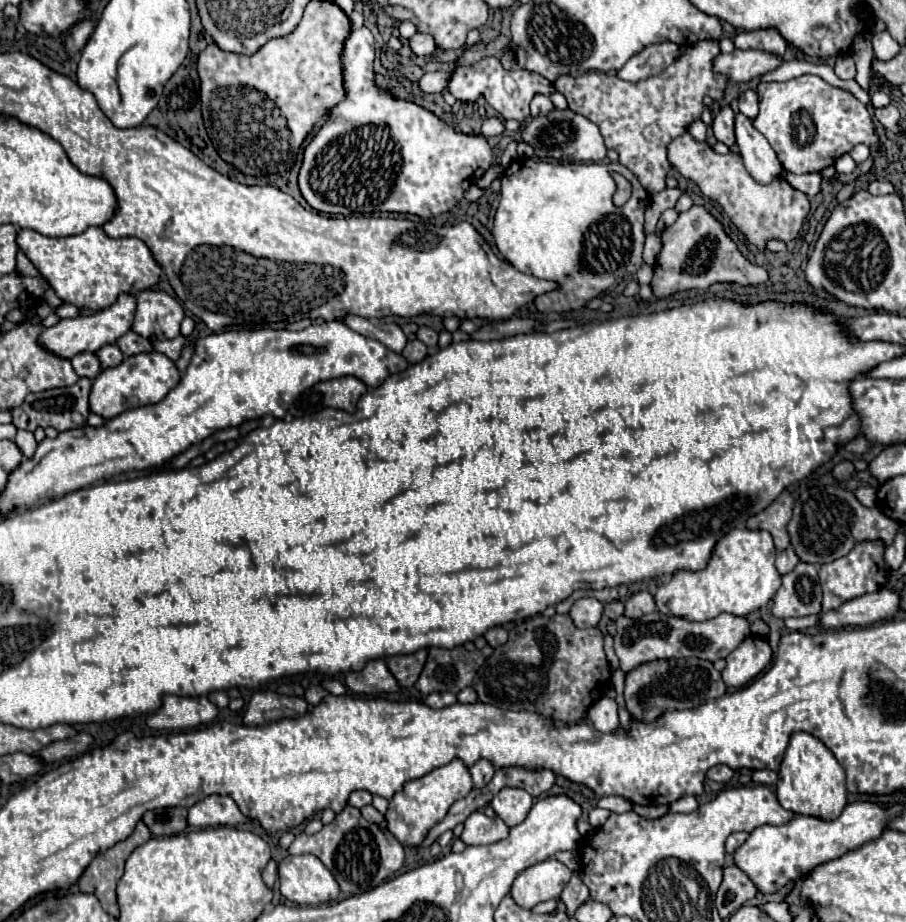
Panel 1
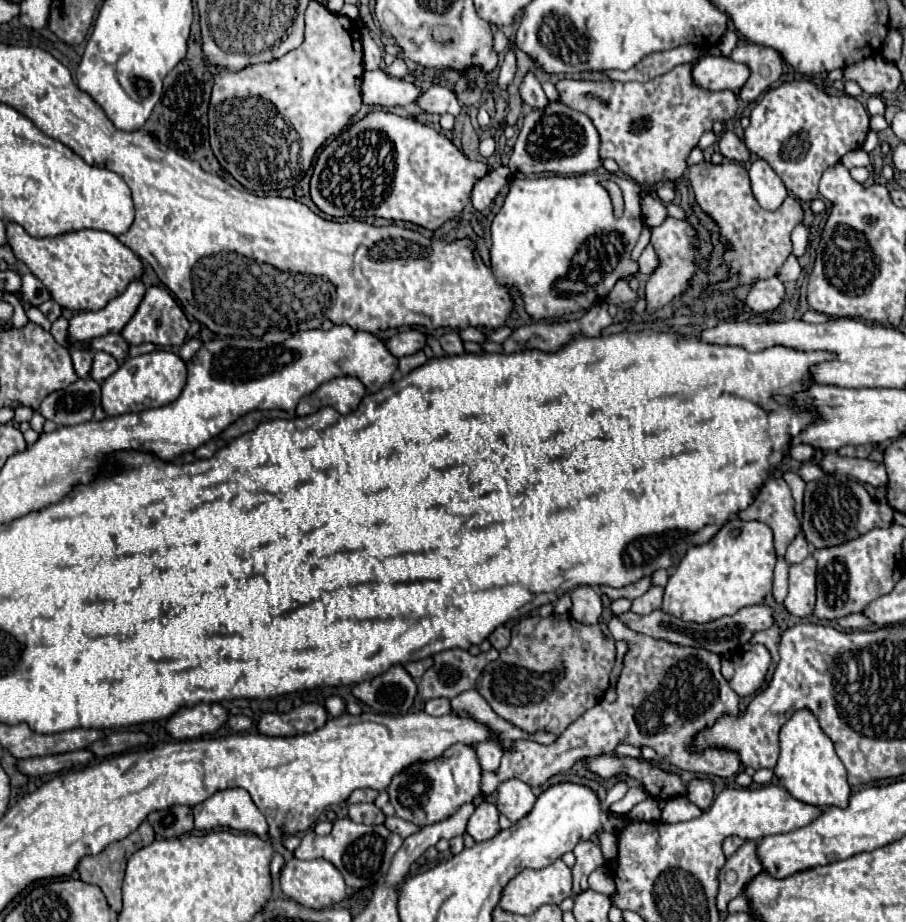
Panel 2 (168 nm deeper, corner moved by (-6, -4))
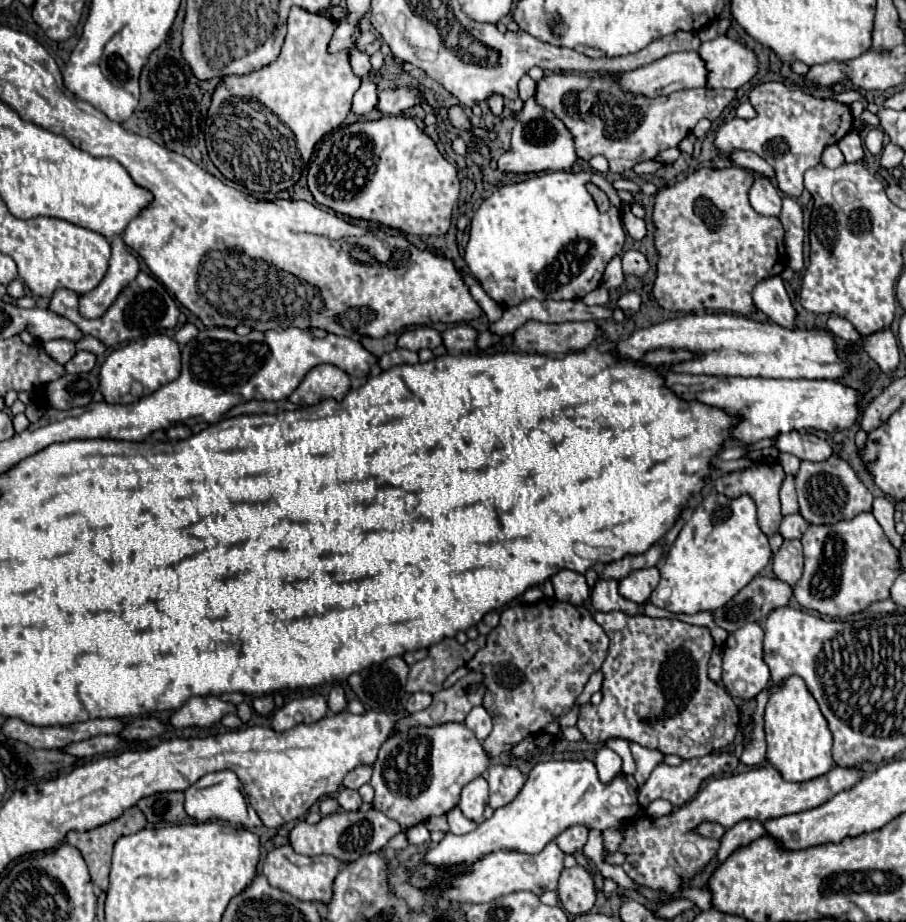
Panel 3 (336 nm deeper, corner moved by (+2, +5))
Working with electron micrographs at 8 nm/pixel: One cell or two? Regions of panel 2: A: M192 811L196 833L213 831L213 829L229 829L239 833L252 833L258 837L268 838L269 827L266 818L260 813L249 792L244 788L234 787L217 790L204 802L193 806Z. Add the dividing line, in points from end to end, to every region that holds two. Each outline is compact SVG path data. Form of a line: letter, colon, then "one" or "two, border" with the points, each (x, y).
A: one

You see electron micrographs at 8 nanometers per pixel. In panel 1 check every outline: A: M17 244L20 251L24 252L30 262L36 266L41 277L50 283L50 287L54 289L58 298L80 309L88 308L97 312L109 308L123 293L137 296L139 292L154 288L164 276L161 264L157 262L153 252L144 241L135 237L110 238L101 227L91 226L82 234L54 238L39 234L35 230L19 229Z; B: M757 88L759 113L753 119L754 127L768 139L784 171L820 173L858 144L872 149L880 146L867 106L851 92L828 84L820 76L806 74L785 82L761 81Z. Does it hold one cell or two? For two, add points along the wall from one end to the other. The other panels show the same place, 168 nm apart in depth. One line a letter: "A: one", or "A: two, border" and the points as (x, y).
A: one
B: one

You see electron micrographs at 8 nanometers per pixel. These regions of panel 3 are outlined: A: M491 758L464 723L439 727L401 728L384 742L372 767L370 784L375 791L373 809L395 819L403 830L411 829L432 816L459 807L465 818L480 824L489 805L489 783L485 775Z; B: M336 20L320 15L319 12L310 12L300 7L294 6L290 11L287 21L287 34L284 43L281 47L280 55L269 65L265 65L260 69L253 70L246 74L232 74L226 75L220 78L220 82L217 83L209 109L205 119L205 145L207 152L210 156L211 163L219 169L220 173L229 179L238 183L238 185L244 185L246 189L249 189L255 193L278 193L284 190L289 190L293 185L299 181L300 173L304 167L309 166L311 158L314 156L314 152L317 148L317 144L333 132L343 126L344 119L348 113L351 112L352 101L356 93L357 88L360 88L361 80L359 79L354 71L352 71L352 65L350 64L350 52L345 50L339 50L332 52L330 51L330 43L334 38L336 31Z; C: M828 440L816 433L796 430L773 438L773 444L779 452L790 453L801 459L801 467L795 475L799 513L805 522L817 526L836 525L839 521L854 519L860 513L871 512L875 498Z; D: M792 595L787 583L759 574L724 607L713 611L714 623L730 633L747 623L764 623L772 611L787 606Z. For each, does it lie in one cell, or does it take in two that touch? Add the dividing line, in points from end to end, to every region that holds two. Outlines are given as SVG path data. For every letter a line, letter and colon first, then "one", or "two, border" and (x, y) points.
A: two, border (484, 775), (476, 776), (460, 791), (457, 805)
B: one
C: two, border (835, 450), (826, 460), (821, 462), (807, 460), (801, 462)
D: one

